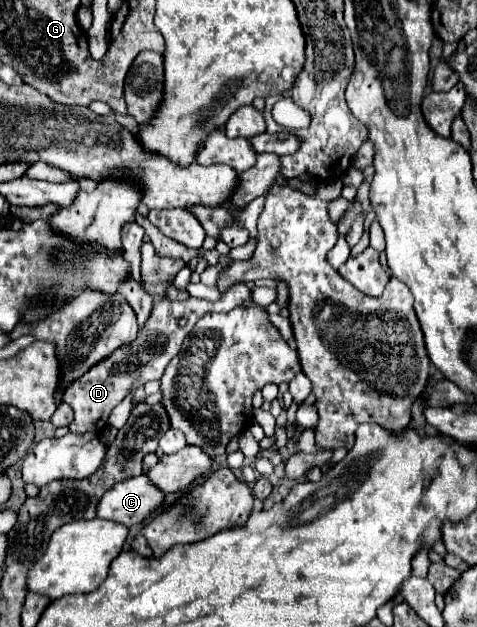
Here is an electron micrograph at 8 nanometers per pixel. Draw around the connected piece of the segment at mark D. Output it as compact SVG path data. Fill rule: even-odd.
M236 284L232 286L218 302L210 302L210 300L190 297L186 302L160 300L154 302L150 318L146 320L146 324L140 328L138 336L128 344L122 346L118 350L114 350L110 356L106 356L104 360L100 360L98 364L94 364L84 376L82 380L76 380L66 396L64 402L72 406L74 410L74 420L68 426L70 432L78 432L84 434L88 430L104 430L108 426L108 416L110 412L128 396L134 394L136 388L144 386L150 380L160 380L160 376L164 374L164 368L168 366L168 362L180 352L180 346L184 342L184 338L188 336L188 332L194 328L194 324L208 312L230 312L234 310L234 306L242 306L246 302L252 300L252 292L248 286L244 284ZM180 316L186 316L186 326L180 326L178 320Z

